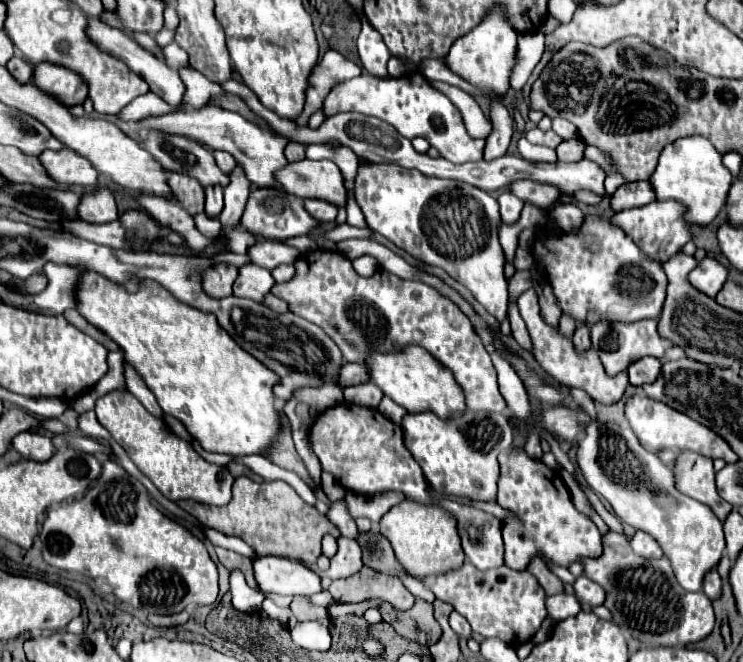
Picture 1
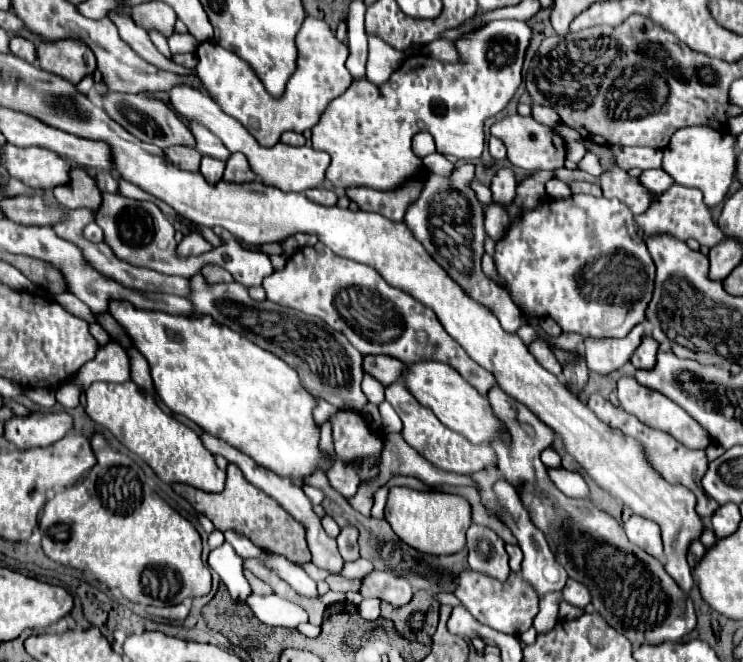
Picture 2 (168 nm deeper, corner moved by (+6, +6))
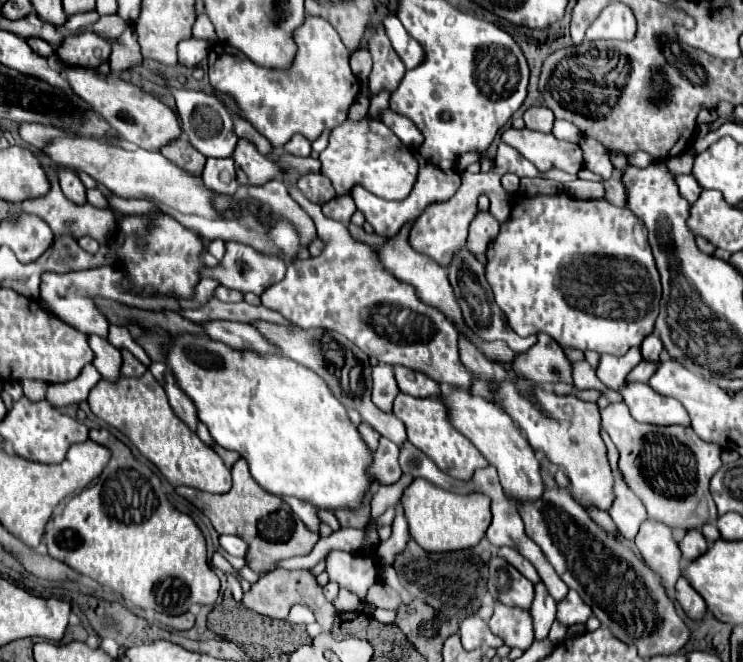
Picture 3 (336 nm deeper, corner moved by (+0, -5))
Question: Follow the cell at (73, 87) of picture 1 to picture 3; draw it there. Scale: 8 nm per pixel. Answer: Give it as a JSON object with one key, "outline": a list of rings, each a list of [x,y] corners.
{"outline":[[[85,31],[79,35],[65,37],[63,45],[57,49],[57,57],[71,65],[81,65],[89,69],[97,69],[111,55],[111,43],[93,31]]]}

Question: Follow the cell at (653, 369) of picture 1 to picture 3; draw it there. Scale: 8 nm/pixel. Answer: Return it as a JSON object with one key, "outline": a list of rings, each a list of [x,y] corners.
{"outline":[[[655,333],[647,335],[641,343],[641,353],[643,353],[643,359],[647,359],[647,361],[659,361],[661,349],[663,349],[663,343]]]}

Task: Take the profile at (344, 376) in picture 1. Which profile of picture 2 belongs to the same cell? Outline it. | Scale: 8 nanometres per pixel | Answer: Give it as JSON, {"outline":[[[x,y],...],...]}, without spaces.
{"outline":[[[365,356],[363,358],[363,372],[377,378],[383,386],[397,382],[403,370],[403,362],[391,358],[391,356]]]}

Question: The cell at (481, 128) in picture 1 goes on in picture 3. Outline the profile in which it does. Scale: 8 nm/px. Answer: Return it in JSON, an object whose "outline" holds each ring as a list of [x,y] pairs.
{"outline":[[[509,127],[501,133],[501,139],[515,147],[523,157],[527,157],[539,171],[549,171],[553,167],[567,173],[579,173],[583,167],[583,151],[579,145],[555,139],[551,133],[539,133],[531,129]]]}

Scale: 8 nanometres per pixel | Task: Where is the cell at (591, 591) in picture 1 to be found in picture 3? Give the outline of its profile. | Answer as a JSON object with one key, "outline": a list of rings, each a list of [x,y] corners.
{"outline":[[[569,591],[563,601],[557,603],[557,621],[563,625],[585,623],[591,617],[591,607],[579,597],[577,591]]]}

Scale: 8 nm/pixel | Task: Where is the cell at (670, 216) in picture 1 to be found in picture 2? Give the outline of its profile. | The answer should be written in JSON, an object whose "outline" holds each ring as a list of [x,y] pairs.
{"outline":[[[671,186],[667,192],[661,192],[651,200],[651,208],[643,212],[643,216],[633,216],[635,226],[641,230],[643,238],[649,236],[663,236],[667,232],[669,236],[675,236],[677,240],[689,240],[695,238],[703,246],[715,246],[723,240],[723,234],[719,226],[711,218],[711,210],[703,204],[703,196],[695,188],[683,188],[683,186]]]}

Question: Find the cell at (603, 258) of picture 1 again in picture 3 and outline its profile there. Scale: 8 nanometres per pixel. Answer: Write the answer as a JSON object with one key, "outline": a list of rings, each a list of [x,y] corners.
{"outline":[[[561,191],[557,195],[535,195],[535,197],[525,197],[525,195],[511,195],[513,197],[513,209],[511,209],[511,217],[509,221],[505,221],[501,225],[499,235],[495,237],[495,241],[489,243],[487,247],[487,263],[485,263],[485,277],[487,283],[493,289],[495,301],[501,307],[501,311],[505,313],[509,325],[513,327],[513,331],[521,337],[529,337],[529,335],[539,335],[545,333],[549,337],[553,337],[559,345],[563,347],[575,347],[575,349],[591,349],[597,353],[607,353],[607,355],[625,355],[631,347],[639,347],[641,341],[653,333],[655,327],[655,319],[659,315],[659,301],[661,301],[661,281],[659,281],[659,271],[655,267],[655,259],[651,253],[651,247],[647,243],[647,229],[645,225],[639,221],[639,217],[629,211],[627,207],[615,207],[611,205],[607,199],[589,199],[589,201],[581,201],[571,197],[569,193]]]}

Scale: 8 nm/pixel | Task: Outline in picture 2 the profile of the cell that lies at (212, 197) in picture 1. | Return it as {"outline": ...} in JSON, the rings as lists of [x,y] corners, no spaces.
{"outline":[[[207,156],[201,160],[201,174],[209,184],[217,184],[223,176],[223,170],[225,170],[225,162],[221,160],[207,158]]]}

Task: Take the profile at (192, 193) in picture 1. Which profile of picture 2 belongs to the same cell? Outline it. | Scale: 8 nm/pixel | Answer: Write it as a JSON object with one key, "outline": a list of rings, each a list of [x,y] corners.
{"outline":[[[173,146],[165,150],[167,158],[173,162],[175,168],[187,170],[187,172],[199,172],[199,162],[201,154],[195,148],[185,148],[185,146]]]}

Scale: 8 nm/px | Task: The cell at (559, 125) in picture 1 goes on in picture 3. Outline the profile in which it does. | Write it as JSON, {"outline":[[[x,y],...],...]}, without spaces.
{"outline":[[[529,107],[523,115],[523,121],[525,121],[525,127],[527,129],[535,129],[535,131],[541,131],[541,133],[551,133],[553,129],[553,111],[547,109],[547,107]]]}

